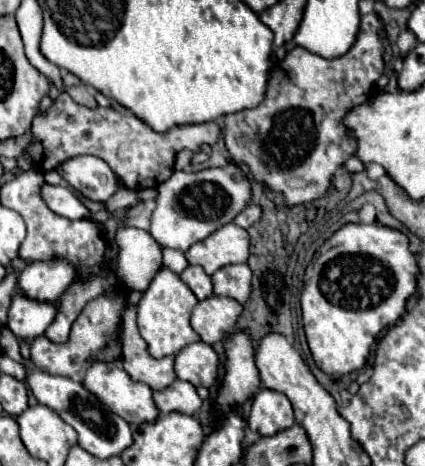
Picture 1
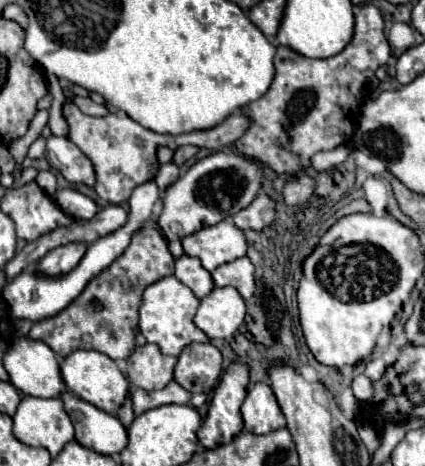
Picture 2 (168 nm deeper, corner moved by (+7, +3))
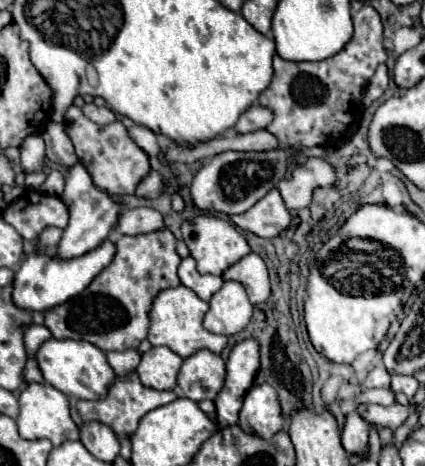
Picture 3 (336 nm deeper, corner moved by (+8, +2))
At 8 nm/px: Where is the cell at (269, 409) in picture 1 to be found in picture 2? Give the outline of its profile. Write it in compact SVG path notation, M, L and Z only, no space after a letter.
M255 383L255 387L247 393L241 415L245 421L245 429L255 435L265 435L269 431L285 427L285 417L281 407L267 383Z

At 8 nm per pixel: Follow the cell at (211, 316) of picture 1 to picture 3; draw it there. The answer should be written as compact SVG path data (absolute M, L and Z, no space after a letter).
M224 282L208 304L210 310L204 316L204 328L214 334L232 336L252 318L252 304L240 282Z

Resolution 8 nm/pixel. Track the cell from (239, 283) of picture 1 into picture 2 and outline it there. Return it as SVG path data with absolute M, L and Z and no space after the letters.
M241 257L237 261L225 263L217 267L213 273L213 281L217 287L227 287L233 285L241 297L247 301L253 297L255 291L255 267L249 261L249 257Z

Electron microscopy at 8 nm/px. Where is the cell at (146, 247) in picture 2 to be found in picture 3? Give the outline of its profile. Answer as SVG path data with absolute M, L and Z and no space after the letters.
M164 228L164 230L156 230L156 232L148 232L148 234L138 234L138 236L120 236L116 238L116 256L112 260L112 264L108 268L104 268L94 280L92 284L86 288L84 294L44 312L44 326L52 332L54 338L58 340L84 340L90 342L94 346L98 346L104 352L112 352L112 350L130 350L130 348L138 348L140 342L146 338L148 334L148 312L152 306L154 296L164 290L164 288L172 288L178 286L178 274L176 274L176 238L174 234Z

